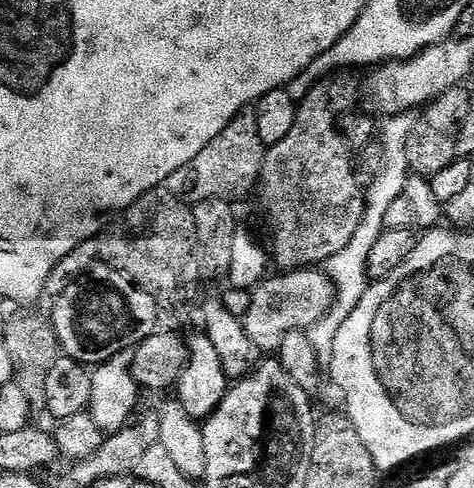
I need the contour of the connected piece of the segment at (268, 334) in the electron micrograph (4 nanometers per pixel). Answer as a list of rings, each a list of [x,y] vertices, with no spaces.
[[[300,269],[273,275],[264,278],[251,291],[249,309],[241,317],[245,333],[249,333],[249,341],[257,345],[260,353],[278,352],[281,341],[285,341],[285,333],[307,331],[329,313],[335,300],[335,286],[322,270]]]

